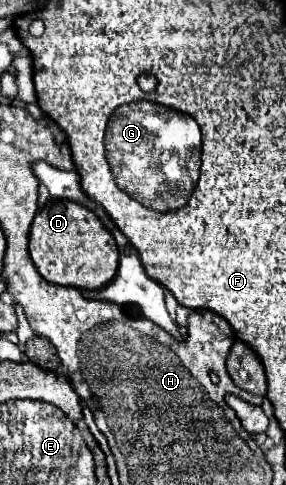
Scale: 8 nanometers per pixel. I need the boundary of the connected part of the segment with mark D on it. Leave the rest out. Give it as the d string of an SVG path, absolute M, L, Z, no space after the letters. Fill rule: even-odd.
M50 198L30 228L30 256L38 272L52 284L100 290L116 276L118 248L94 212L72 200Z

